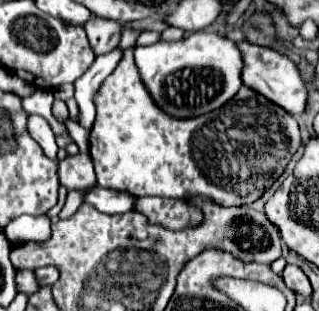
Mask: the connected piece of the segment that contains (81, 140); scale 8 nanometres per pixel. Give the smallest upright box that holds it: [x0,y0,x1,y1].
[64,118,89,153]

